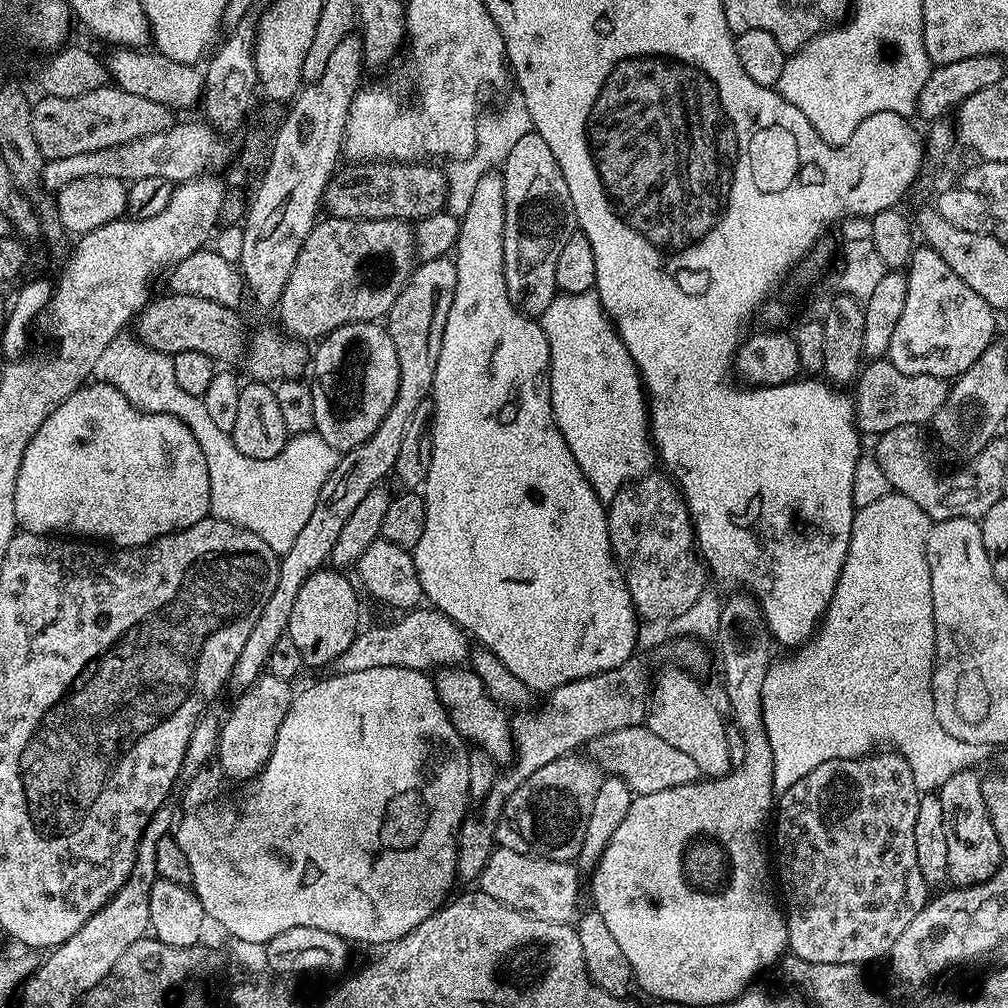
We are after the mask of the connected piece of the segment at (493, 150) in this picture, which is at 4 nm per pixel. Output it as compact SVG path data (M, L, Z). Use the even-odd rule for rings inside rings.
M519 99L504 105L496 112L483 113L476 121L476 146L470 162L459 161L453 165L454 171L449 171L449 191L445 209L457 218L464 216L472 197L472 187L477 179L496 165L503 165L515 143L533 130L529 111Z

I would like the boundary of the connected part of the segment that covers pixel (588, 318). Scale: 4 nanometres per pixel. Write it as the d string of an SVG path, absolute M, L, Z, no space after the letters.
M595 291L557 294L550 306L546 306L546 310L538 317L538 323L550 346L548 381L552 416L560 428L562 438L566 438L566 446L570 446L570 454L574 454L582 474L588 479L598 498L611 502L621 488L653 471L654 445L650 439L644 381L640 379L640 372L630 358L622 338L617 334L616 327L604 313L600 297Z

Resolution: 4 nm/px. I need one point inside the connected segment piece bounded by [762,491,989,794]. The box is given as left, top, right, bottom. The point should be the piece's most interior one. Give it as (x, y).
(864, 681)

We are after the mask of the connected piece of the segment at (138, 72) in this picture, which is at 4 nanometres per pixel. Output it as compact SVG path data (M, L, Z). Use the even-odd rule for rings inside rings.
M113 47L106 56L108 75L117 88L126 94L138 94L138 98L150 98L150 102L162 102L173 110L192 108L201 103L204 95L204 72L197 65L174 62L155 50Z

